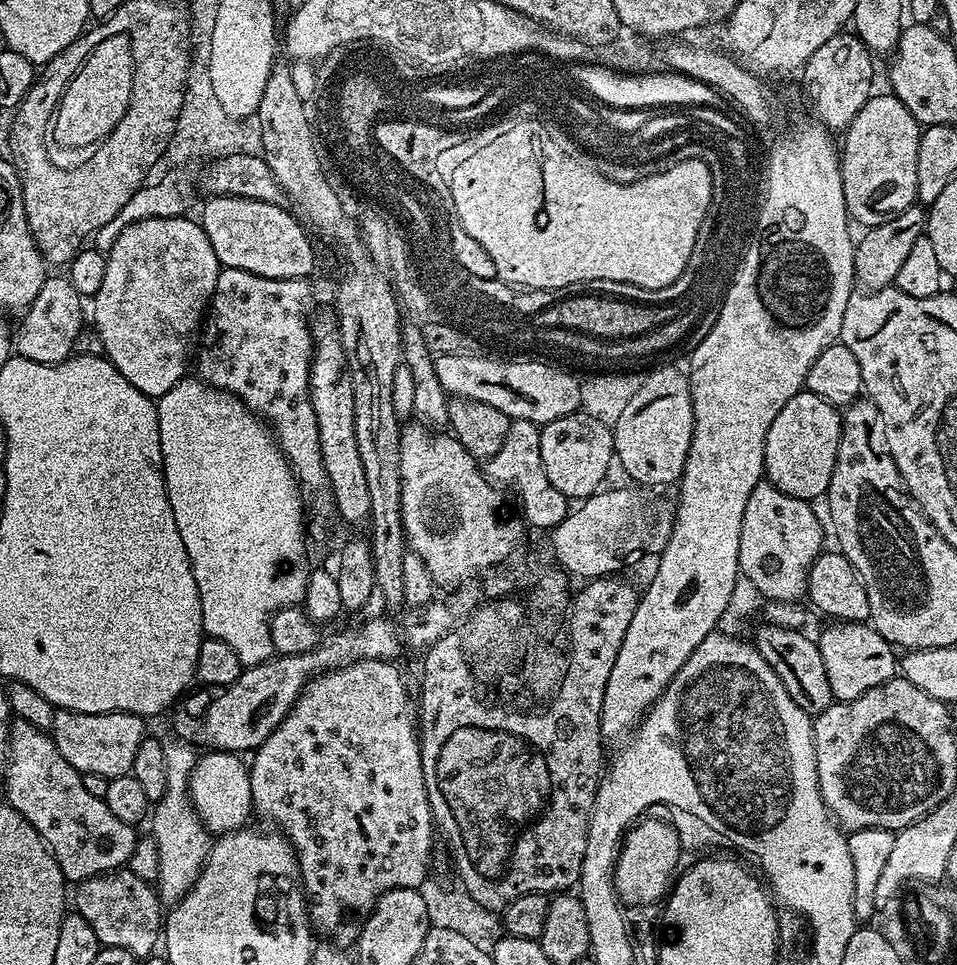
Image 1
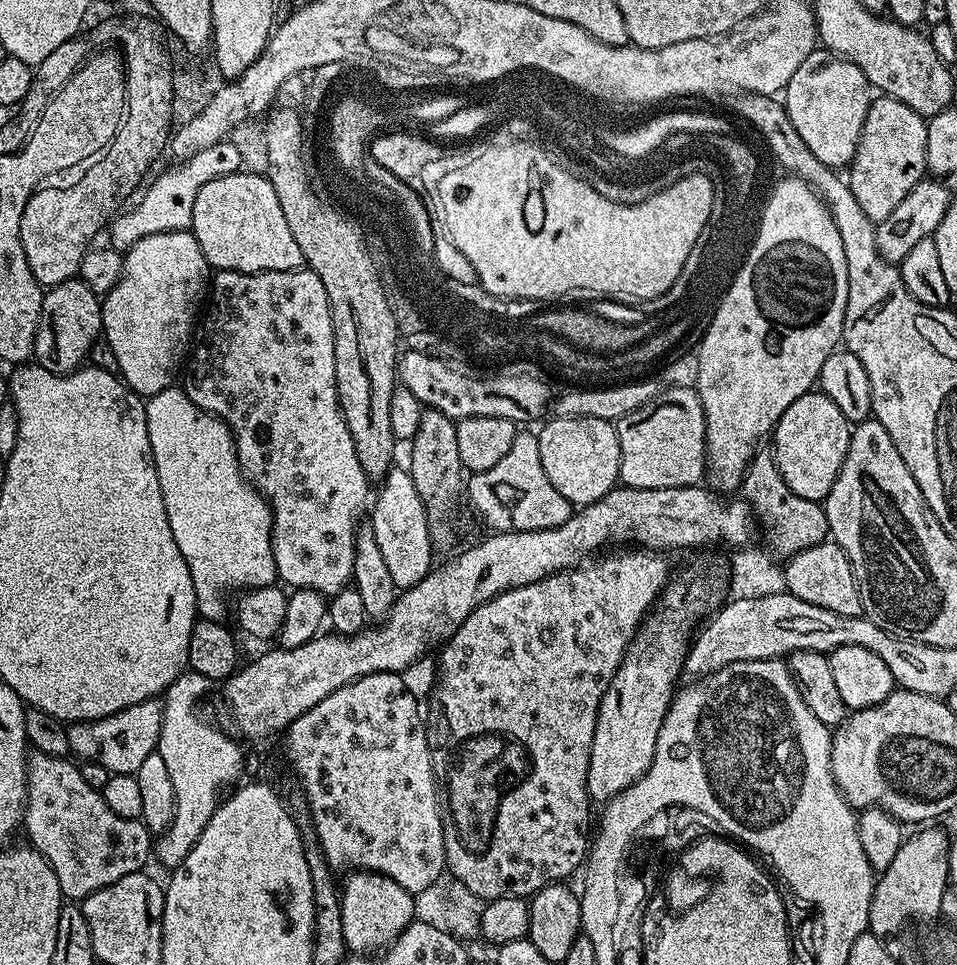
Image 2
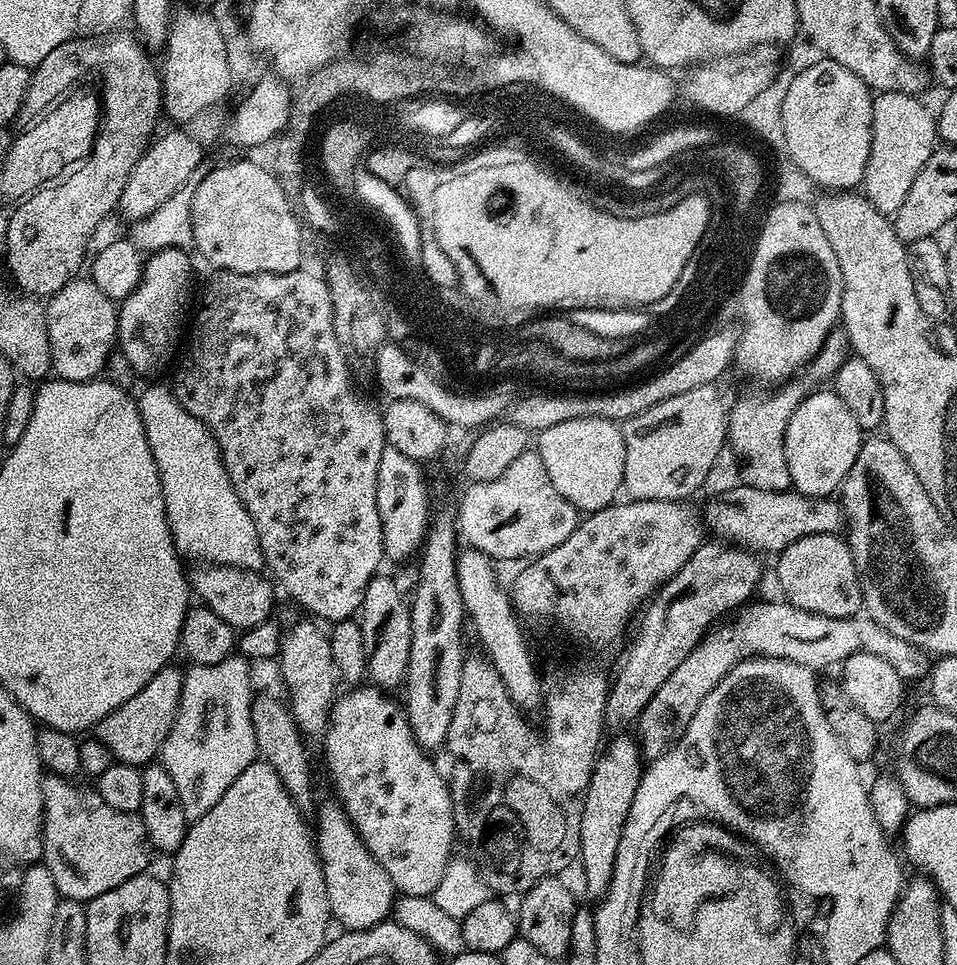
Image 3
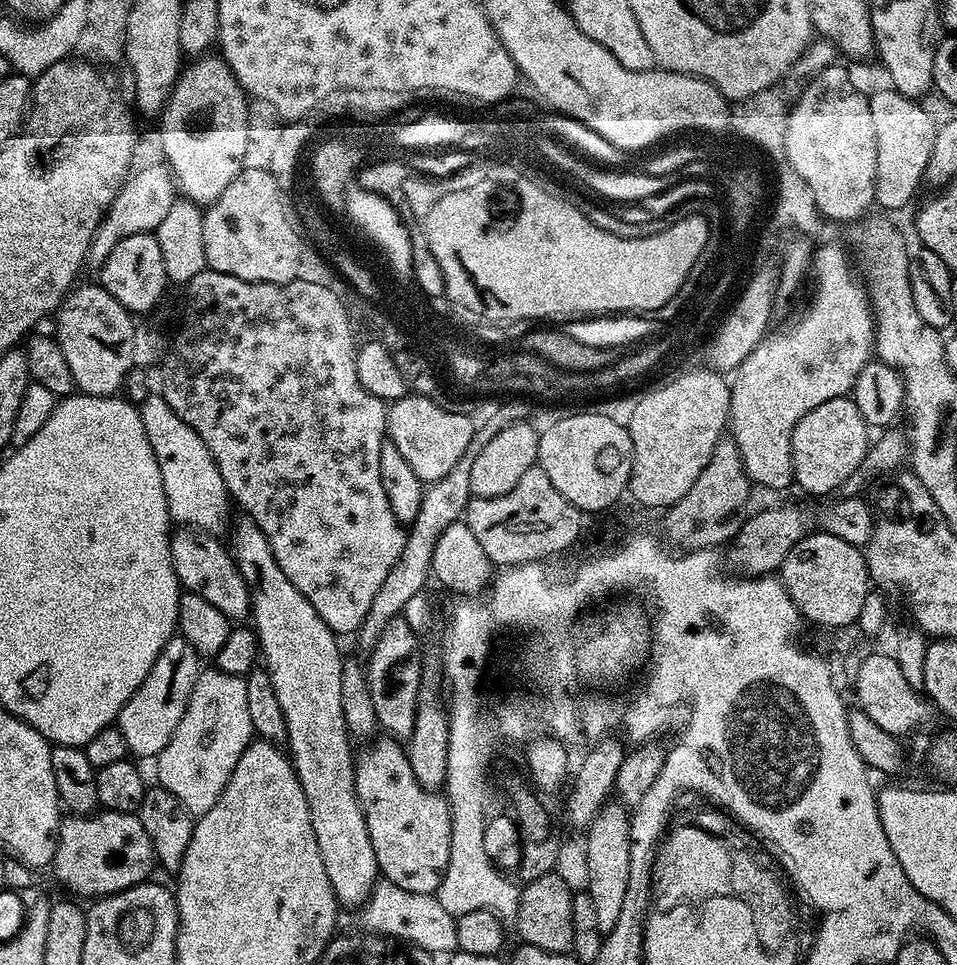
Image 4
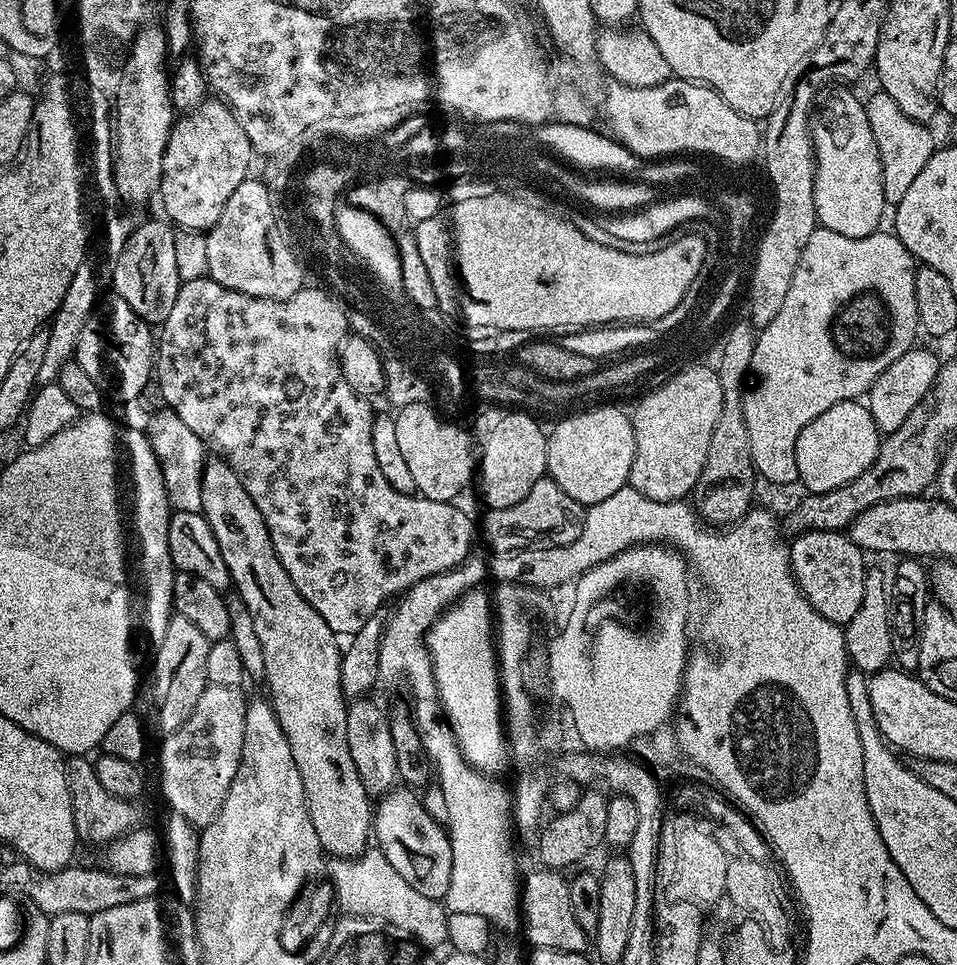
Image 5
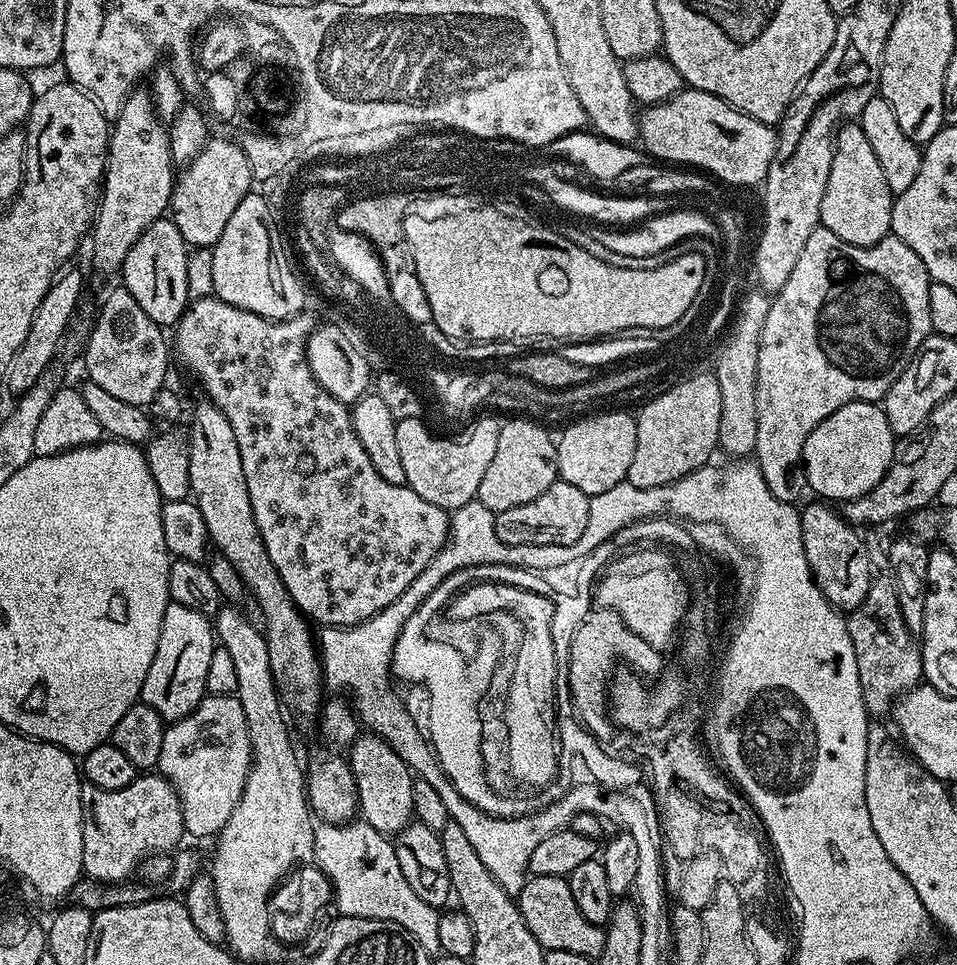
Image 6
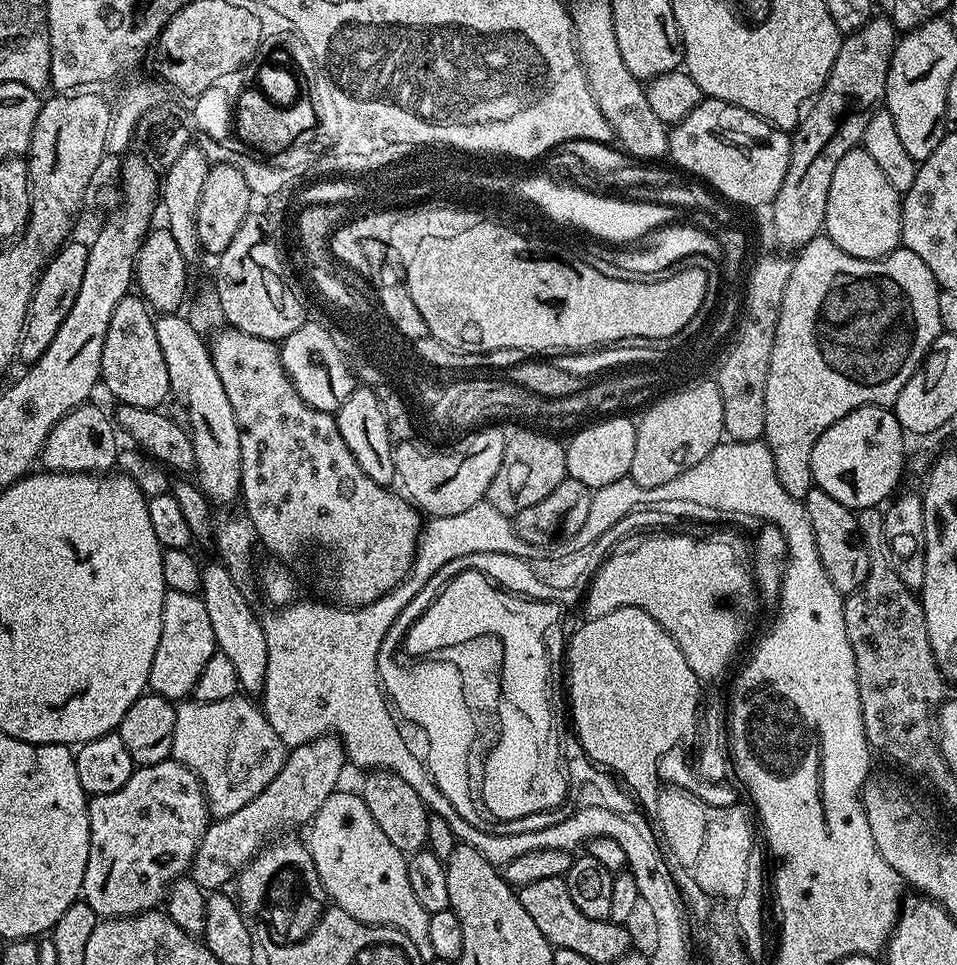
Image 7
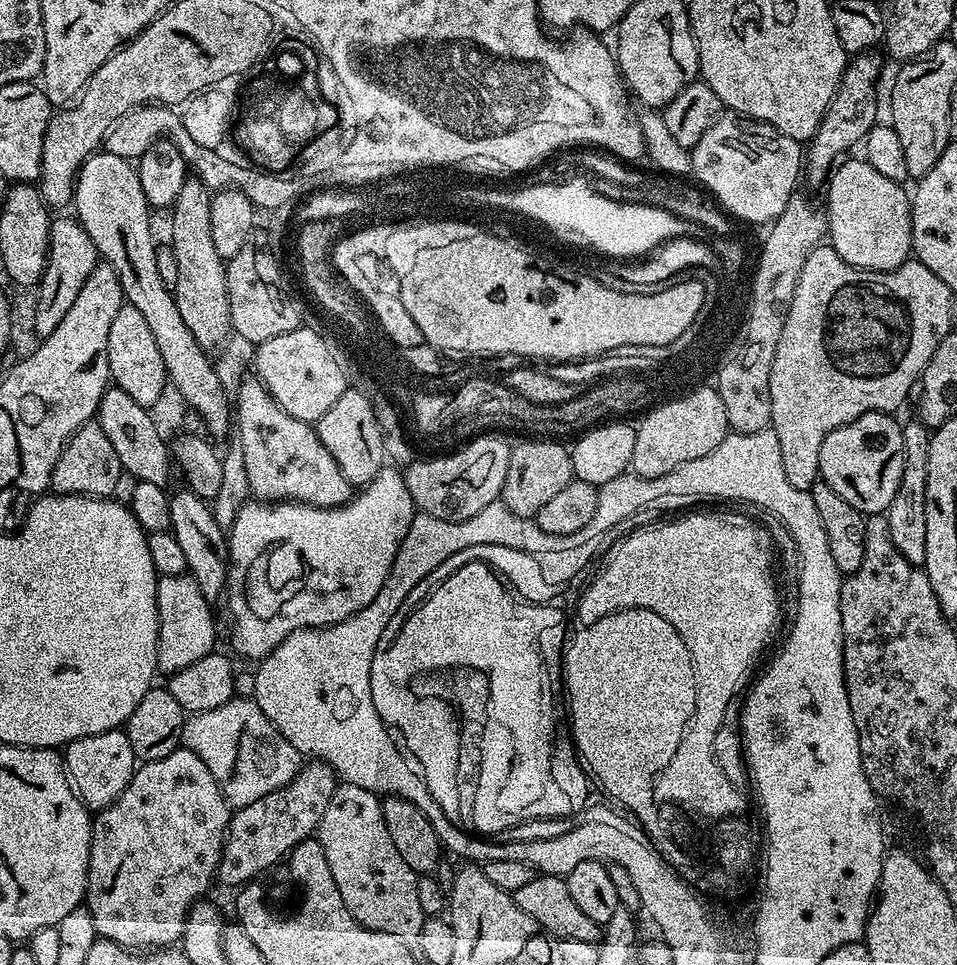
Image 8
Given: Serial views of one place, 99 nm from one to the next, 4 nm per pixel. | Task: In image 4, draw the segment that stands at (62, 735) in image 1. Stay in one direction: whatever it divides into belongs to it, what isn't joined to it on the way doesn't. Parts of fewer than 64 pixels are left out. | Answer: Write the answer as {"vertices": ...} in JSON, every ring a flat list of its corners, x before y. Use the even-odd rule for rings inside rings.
{"vertices":[[174,634,170,637,162,654,158,654,150,674,144,679,142,686,138,686,130,702,122,706,118,717,122,738,126,738,126,746,133,757,155,758,168,745,174,730,178,730,178,722,182,722,182,714,186,714,194,682,200,677,201,671,202,658,194,650,194,646,182,635]]}

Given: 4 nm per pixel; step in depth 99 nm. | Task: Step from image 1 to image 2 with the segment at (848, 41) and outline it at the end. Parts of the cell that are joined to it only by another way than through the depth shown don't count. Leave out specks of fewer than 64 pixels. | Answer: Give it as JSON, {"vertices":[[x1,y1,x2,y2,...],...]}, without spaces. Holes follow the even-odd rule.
{"vertices":[[827,50,812,51,806,62,794,70,794,78,790,78,782,93,782,103,786,114,790,114,790,122,794,122,794,130,798,130,806,146,813,146,813,159,837,170,851,165,873,99,866,74,854,62]]}

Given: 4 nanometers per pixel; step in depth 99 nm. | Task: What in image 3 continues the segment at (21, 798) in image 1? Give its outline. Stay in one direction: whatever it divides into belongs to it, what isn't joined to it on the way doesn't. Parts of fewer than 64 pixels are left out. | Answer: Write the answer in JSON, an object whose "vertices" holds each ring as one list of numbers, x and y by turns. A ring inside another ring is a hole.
{"vertices":[[47,775,43,782,44,822,41,836,43,838,42,857,46,868,54,878,55,888,61,897,68,900,87,902,113,889,114,886,128,881,134,876,147,871,152,847,148,841,145,824,137,813,114,810,102,801,95,789,80,788,75,781,63,776]]}

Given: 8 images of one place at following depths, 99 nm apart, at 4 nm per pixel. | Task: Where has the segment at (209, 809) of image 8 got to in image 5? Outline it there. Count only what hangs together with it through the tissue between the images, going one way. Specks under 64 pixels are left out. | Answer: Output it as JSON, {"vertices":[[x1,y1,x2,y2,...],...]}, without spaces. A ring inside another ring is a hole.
{"vertices":[[87,755,68,756,66,766,66,786,70,786,70,802,74,810,74,826,77,837,88,844,107,846,120,836,127,835,132,829,141,827,144,812,135,800,114,798,114,794,106,794,102,782,98,782,95,763]]}

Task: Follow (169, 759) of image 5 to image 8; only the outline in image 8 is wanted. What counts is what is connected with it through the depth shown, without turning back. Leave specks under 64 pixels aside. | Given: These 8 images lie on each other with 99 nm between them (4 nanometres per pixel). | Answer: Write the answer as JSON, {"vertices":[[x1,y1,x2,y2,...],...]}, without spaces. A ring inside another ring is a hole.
{"vertices":[[233,698,226,706,189,715,184,721,183,747,194,750,206,762,214,782,222,790,233,809,246,806,262,794,270,794,286,786,296,776,302,763,302,754,282,738,282,734,262,714,255,699]]}

